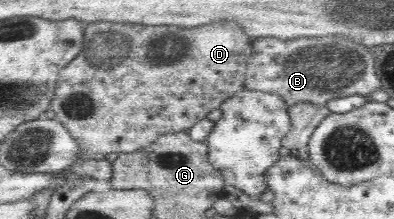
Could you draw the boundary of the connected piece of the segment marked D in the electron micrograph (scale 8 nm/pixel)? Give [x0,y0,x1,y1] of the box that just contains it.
[50,20,250,161]

